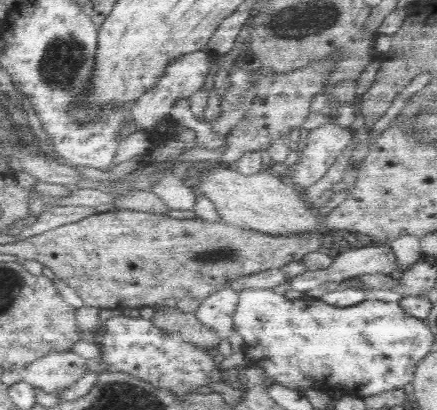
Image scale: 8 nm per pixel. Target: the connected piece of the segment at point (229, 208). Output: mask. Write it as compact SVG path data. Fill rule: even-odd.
M216 163L216 166L204 175L194 190L204 195L216 205L220 219L228 225L262 232L274 236L302 235L319 230L323 219L315 218L306 199L292 186L284 184L279 177L268 173L268 168L246 176L233 166Z

